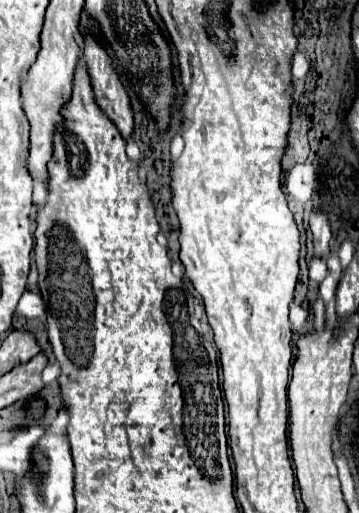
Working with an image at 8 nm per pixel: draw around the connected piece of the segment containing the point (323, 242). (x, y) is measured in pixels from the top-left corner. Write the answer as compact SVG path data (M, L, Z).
M320 209L312 211L310 229L312 229L312 235L314 235L314 255L326 257L326 253L330 253L332 233L330 233L330 221Z

